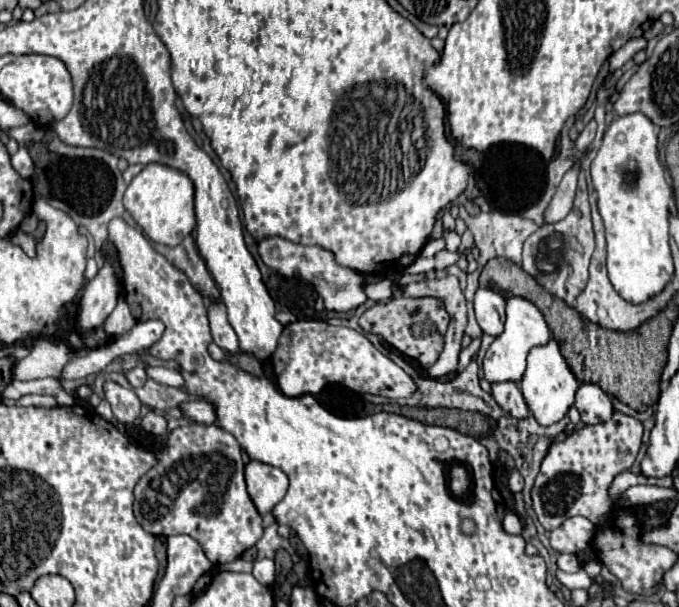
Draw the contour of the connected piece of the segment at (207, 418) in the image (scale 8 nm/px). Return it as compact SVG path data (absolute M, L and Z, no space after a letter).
M206 399L182 403L182 413L188 415L188 419L192 419L196 423L212 425L216 421L216 407L210 401L206 401Z

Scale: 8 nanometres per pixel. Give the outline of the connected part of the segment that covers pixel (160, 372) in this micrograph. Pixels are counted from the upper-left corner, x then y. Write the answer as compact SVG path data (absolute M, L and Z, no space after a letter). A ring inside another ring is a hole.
M146 367L146 373L148 373L148 377L152 377L158 383L178 387L178 389L184 387L184 377L180 375L180 371L166 369L166 367Z

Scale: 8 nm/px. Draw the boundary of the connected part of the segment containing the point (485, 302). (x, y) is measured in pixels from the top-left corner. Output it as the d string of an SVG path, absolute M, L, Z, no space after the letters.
M478 289L474 295L474 311L484 333L496 337L504 323L504 297L492 289Z

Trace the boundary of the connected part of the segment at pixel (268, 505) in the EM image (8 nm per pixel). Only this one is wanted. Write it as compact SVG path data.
M252 459L244 467L244 475L246 475L246 485L248 485L250 499L254 501L258 513L260 515L270 513L274 509L274 505L286 493L288 477L284 475L284 471Z

